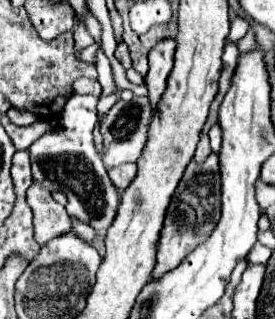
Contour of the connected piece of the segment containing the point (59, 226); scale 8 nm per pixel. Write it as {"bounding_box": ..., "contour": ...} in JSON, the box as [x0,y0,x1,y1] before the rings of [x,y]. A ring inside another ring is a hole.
{"bounding_box":[26,182,72,246],"contour":[[[32,182],[26,196],[32,212],[34,212],[34,240],[42,246],[48,240],[70,232],[72,224],[66,214],[66,208],[54,202],[52,194],[42,190],[38,182]]]}

